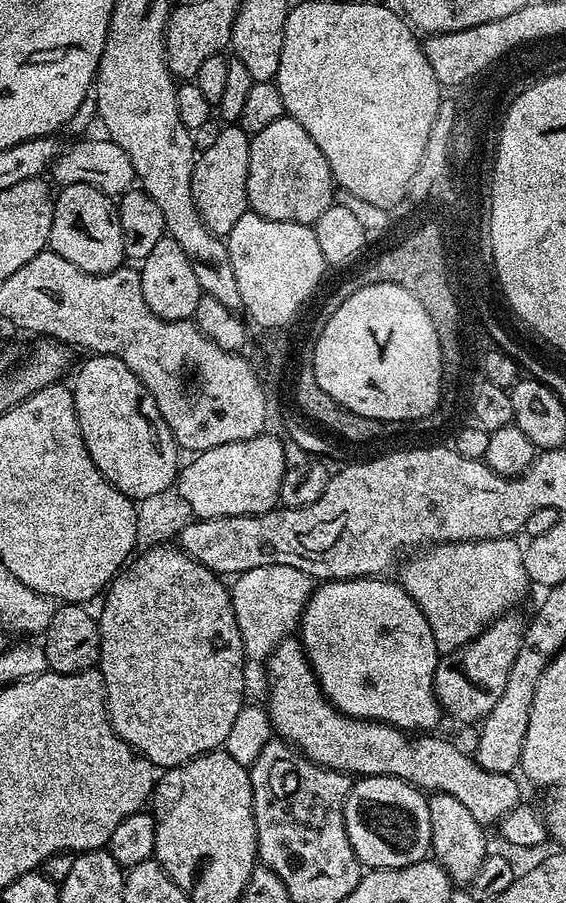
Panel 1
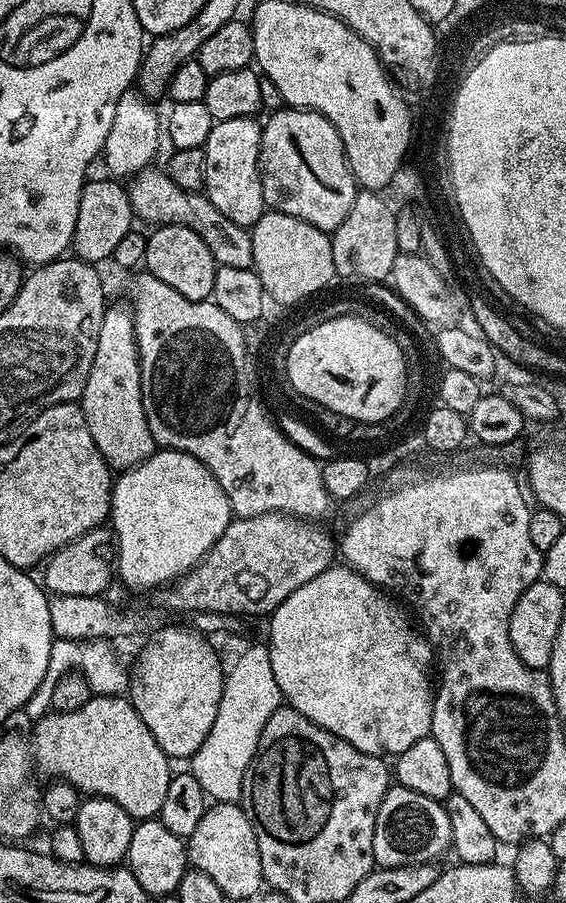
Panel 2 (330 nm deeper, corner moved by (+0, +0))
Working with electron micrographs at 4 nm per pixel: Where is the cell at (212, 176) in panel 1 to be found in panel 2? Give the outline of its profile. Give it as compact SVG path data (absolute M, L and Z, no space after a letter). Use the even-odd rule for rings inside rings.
M250 116L218 120L213 123L210 138L206 138L203 146L206 154L203 195L221 214L226 214L230 222L238 222L238 226L249 230L266 211L260 181L261 127L261 121Z

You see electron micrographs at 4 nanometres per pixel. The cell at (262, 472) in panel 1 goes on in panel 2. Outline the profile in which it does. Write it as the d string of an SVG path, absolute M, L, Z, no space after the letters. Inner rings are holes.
M173 448L153 452L150 458L146 458L138 466L123 469L115 477L112 485L112 515L110 517L110 525L112 524L113 529L111 528L111 531L114 533L114 568L118 573L118 580L121 580L128 588L148 588L147 590L154 590L179 580L180 577L187 574L212 549L214 542L218 542L218 538L222 538L226 526L233 519L234 513L230 502L226 498L226 494L222 490L222 486L218 486L214 474L210 474L210 470L205 464L198 462L198 458L194 458L185 452L175 452Z

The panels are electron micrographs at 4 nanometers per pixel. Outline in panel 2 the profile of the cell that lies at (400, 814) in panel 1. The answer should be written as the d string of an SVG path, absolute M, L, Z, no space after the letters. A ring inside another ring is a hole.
M389 787L382 798L382 806L378 806L378 818L374 826L374 858L381 868L401 868L411 864L430 864L439 861L439 856L452 847L450 834L450 818L446 814L443 803L426 798L426 794L418 794L409 788Z

